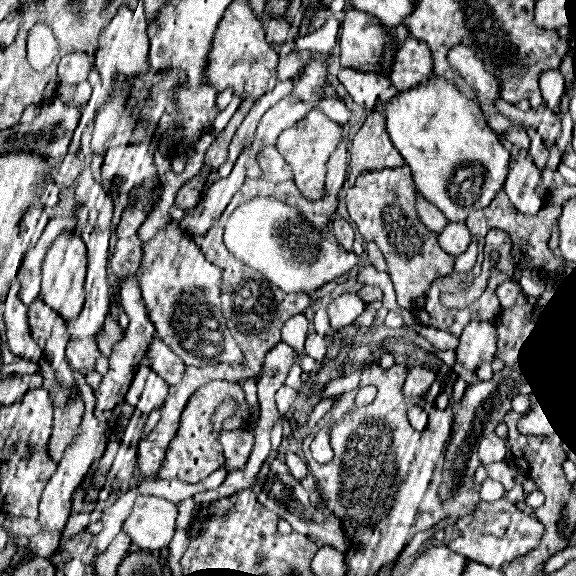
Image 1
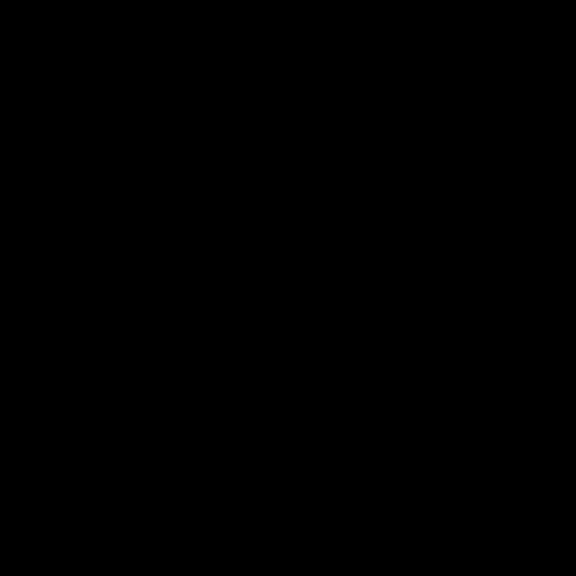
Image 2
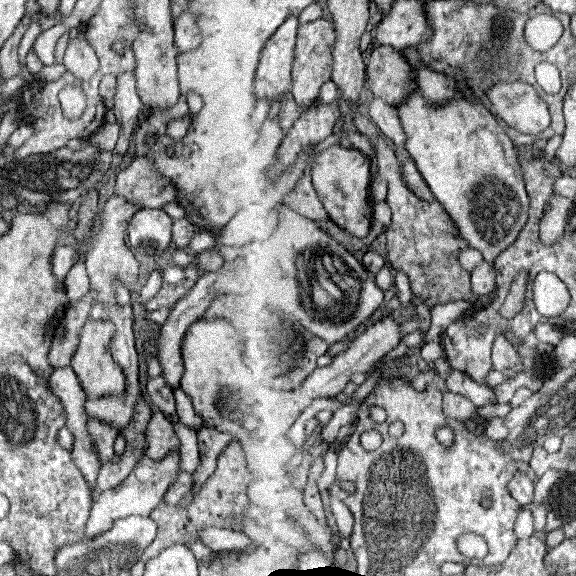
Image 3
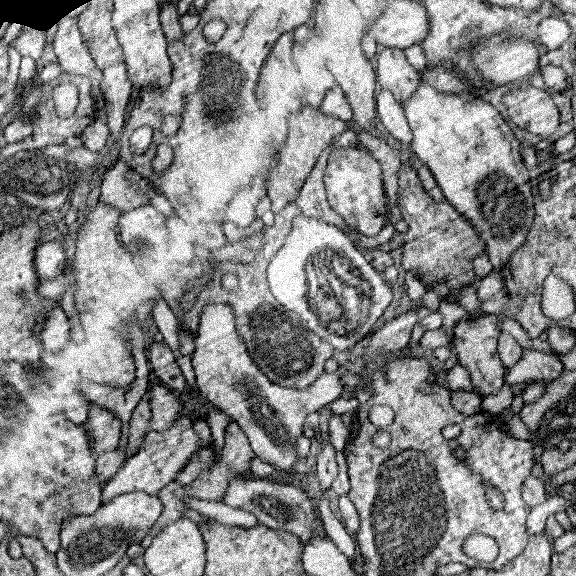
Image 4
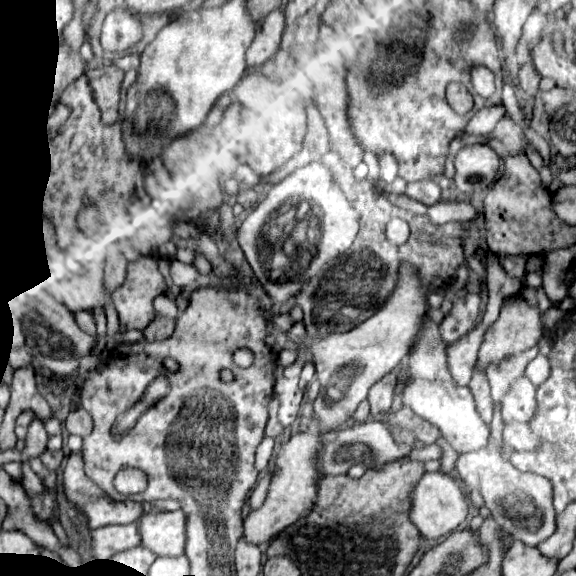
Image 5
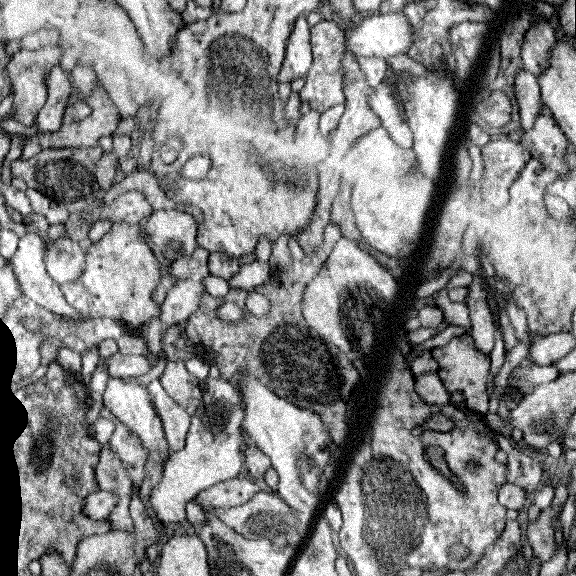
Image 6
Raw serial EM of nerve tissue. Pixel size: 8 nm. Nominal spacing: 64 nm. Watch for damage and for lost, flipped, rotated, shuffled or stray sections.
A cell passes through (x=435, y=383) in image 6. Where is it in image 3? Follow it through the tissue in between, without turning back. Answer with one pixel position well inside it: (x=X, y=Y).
(x=457, y=407)

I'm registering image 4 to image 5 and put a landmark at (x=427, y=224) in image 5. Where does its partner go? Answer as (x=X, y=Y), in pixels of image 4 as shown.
(x=200, y=270)

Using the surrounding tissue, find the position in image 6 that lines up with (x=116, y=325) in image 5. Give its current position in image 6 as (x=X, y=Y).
(x=480, y=397)

